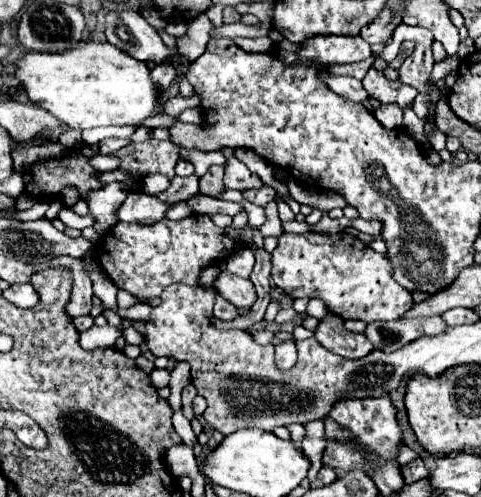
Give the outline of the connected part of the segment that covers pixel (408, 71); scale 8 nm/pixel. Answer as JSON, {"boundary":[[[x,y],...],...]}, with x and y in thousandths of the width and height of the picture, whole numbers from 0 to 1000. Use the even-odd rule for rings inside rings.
{"boundary":[[[832,48],[819,60],[819,76],[852,80],[865,89],[861,105],[832,133],[832,161],[844,165],[848,173],[865,177],[873,189],[894,193],[902,181],[902,169],[894,161],[894,149],[902,137],[902,117],[898,117],[902,72],[898,72],[898,64],[886,56]]]}

